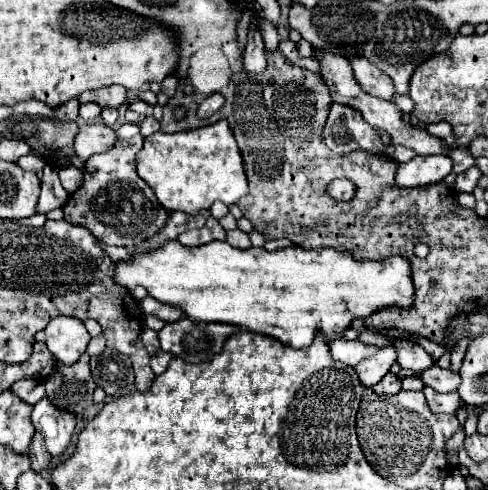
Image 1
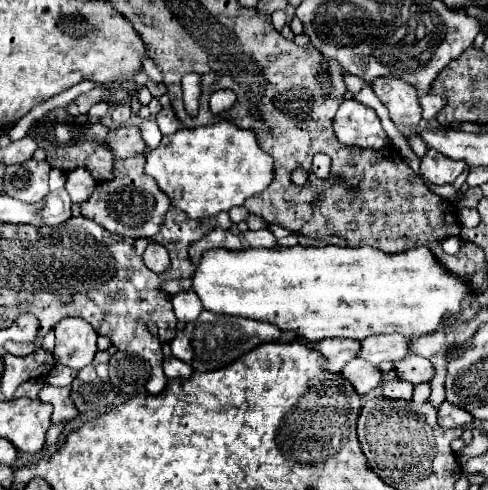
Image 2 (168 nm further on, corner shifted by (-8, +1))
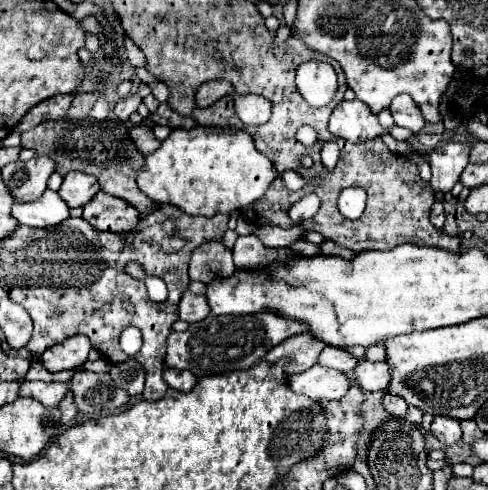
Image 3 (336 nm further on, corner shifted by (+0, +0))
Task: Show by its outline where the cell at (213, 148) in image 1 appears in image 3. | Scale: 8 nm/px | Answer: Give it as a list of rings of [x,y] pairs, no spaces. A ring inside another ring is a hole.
[[[198,125],[190,131],[172,129],[162,147],[146,157],[138,187],[148,199],[160,205],[168,203],[184,209],[188,215],[212,217],[254,203],[266,193],[276,175],[272,161],[254,147],[246,131]]]

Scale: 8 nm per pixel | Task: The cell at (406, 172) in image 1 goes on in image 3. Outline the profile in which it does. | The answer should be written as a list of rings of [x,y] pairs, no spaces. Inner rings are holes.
[[[446,141],[440,147],[430,151],[430,167],[432,167],[432,189],[434,191],[452,191],[452,187],[460,181],[460,175],[470,159],[470,145]]]

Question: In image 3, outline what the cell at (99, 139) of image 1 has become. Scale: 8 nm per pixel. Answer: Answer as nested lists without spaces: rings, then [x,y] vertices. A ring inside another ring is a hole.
[[[146,125],[132,127],[132,129],[130,129],[130,137],[132,137],[132,141],[136,141],[136,145],[140,145],[140,151],[142,151],[144,155],[150,155],[152,151],[156,151],[156,149],[162,145],[162,141],[158,141],[158,139],[154,137],[152,129],[146,127]]]

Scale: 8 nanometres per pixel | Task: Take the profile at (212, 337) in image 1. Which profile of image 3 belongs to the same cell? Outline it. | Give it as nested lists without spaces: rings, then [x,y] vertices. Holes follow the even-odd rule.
[[[252,313],[240,317],[216,317],[208,315],[206,319],[192,323],[182,333],[172,333],[168,337],[166,365],[172,369],[188,369],[196,377],[220,375],[230,371],[246,371],[264,359],[264,353],[278,345],[280,341],[296,335],[308,333],[308,325],[300,321],[290,321],[286,317],[276,317],[272,313]]]

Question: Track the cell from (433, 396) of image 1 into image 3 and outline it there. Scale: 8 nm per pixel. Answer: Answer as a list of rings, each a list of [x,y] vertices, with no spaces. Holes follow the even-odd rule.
[[[434,417],[432,423],[432,433],[434,437],[438,437],[440,443],[444,443],[446,447],[456,445],[462,439],[462,429],[460,423],[452,417]]]

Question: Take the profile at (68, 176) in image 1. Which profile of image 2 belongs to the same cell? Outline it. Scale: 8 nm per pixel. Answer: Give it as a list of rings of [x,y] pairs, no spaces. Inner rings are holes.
[[[76,168],[76,170],[68,172],[66,190],[68,190],[72,202],[82,204],[92,194],[94,186],[96,186],[96,180],[90,176],[90,172],[86,168]]]

